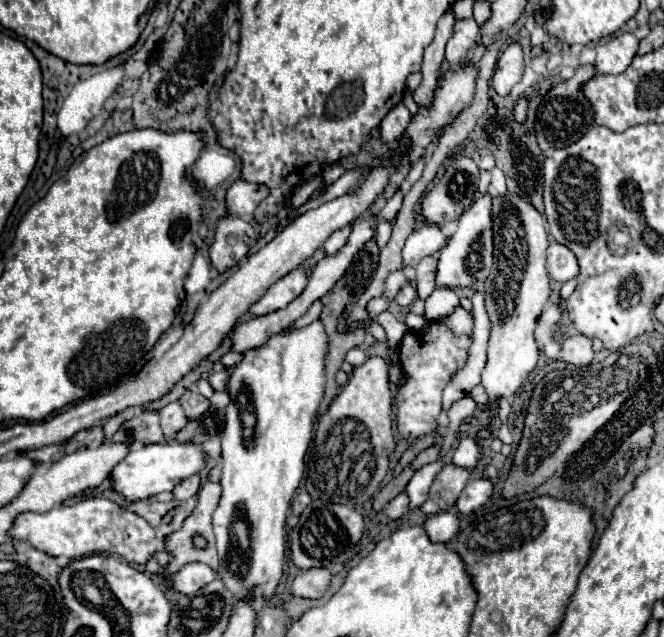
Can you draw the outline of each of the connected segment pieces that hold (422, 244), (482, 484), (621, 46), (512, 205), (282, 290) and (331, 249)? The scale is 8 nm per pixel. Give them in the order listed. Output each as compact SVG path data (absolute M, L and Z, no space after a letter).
M421 226L417 228L403 246L403 264L417 266L417 262L425 256L433 256L443 248L447 238L443 236L439 226Z
M473 478L465 484L455 506L461 514L469 514L475 508L483 506L491 498L491 494L493 494L493 484L487 478Z
M623 32L607 42L599 44L597 58L595 58L595 70L599 74L621 74L631 64L635 52L639 48L639 38L633 32Z
M507 192L505 196L493 198L493 270L489 278L485 280L485 306L487 314L491 318L491 338L489 338L489 348L487 348L487 366L483 370L483 386L489 394L489 406L497 406L499 396L513 396L523 380L533 372L537 358L539 358L539 348L535 342L535 326L537 318L543 312L543 306L549 302L549 276L545 268L545 250L549 246L547 240L547 222L545 216L535 210L535 206L527 200L523 200L519 194Z
M303 266L277 280L255 304L249 306L251 316L265 316L291 304L307 286L307 272Z
M347 226L347 228L341 228L339 232L335 232L325 244L323 244L323 250L325 250L325 256L331 256L331 254L335 254L345 242L347 242L347 238L349 238L349 234L351 234L351 226Z

